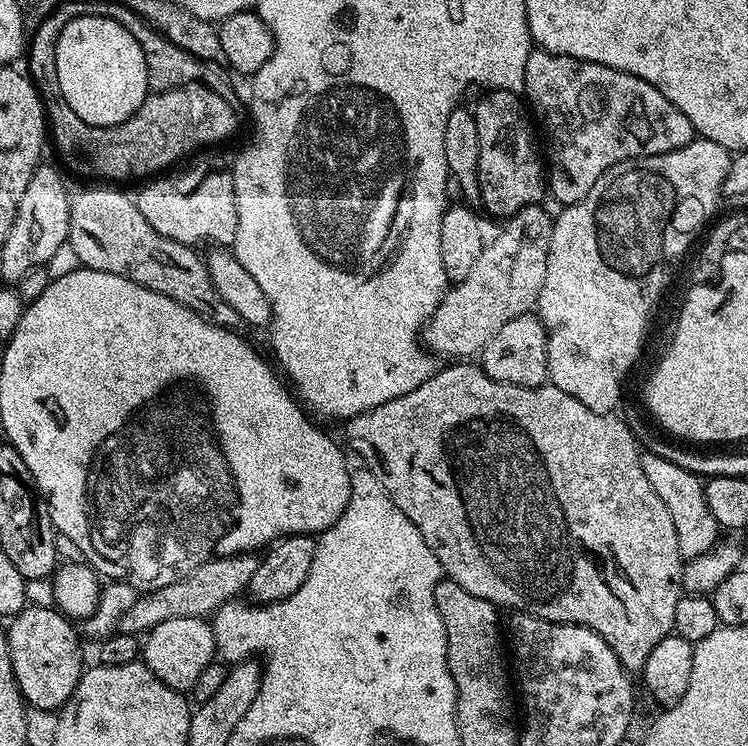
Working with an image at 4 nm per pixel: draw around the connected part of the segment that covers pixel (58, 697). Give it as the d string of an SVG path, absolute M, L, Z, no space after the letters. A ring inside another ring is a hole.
M28 604L7 624L12 673L20 695L33 709L55 713L68 703L86 667L80 653L82 636L77 625L55 607L43 608L37 604Z

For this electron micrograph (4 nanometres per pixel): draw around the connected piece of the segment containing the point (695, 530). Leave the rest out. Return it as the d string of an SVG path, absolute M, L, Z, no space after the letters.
M641 451L642 474L646 474L650 486L654 486L654 494L662 498L662 506L670 510L674 531L678 533L678 550L685 561L690 561L713 548L721 539L722 529L714 514L710 514L710 506L706 506L704 480L690 470L682 470L682 466L670 462L668 456L656 452Z

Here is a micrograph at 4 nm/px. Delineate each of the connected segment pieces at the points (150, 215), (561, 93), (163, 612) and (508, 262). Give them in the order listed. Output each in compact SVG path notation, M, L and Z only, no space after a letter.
M200 160L189 168L181 167L181 172L173 171L171 174L160 174L149 179L143 185L140 193L135 193L134 199L138 210L142 210L142 218L158 230L166 238L174 238L174 242L201 246L208 243L208 246L232 246L236 243L236 231L238 230L238 210L234 198L234 182L232 173L227 167L224 168L216 160Z
M533 50L530 58L526 58L523 95L539 127L541 124L548 131L546 188L560 206L577 204L586 198L586 194L594 190L594 182L623 160L673 152L694 138L690 118L686 118L686 114L682 114L682 110L678 110L678 106L669 102L661 92L654 90L650 82L594 62Z
M220 554L213 560L193 563L192 572L186 578L178 578L178 582L170 582L170 586L162 586L162 590L145 592L137 597L134 606L125 614L118 625L119 631L133 634L146 634L158 622L166 622L166 618L208 618L217 612L223 604L237 599L247 589L250 578L254 578L254 570L258 570L260 560L252 554Z
M531 204L530 207L507 217L501 223L504 225L501 226L500 233L485 243L474 270L470 270L470 274L466 274L462 282L452 284L445 291L436 312L422 329L423 347L437 357L472 358L484 351L486 342L490 342L490 338L494 338L494 334L498 334L498 330L502 330L506 322L514 322L514 318L529 315L536 307L542 282L546 282L546 258L550 250L553 223L553 217L548 217L547 210L540 204Z

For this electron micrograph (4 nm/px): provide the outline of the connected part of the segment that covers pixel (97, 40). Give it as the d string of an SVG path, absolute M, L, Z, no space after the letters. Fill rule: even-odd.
M79 16L66 22L56 47L56 69L58 86L66 102L70 102L70 110L74 110L82 122L93 124L95 128L112 128L131 120L150 95L147 60L143 57L142 46L125 26L108 17Z

